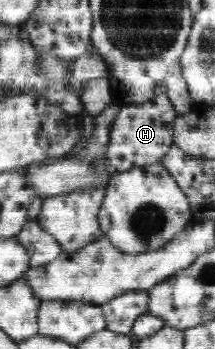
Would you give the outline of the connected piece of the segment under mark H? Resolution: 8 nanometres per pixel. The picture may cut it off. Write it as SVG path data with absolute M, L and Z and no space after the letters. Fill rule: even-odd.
M157 86L152 101L143 104L124 105L113 120L110 138L106 145L105 157L113 165L113 170L126 172L131 168L158 164L166 156L166 152L173 145L174 131L171 126L176 120L177 112L170 103L164 86Z

